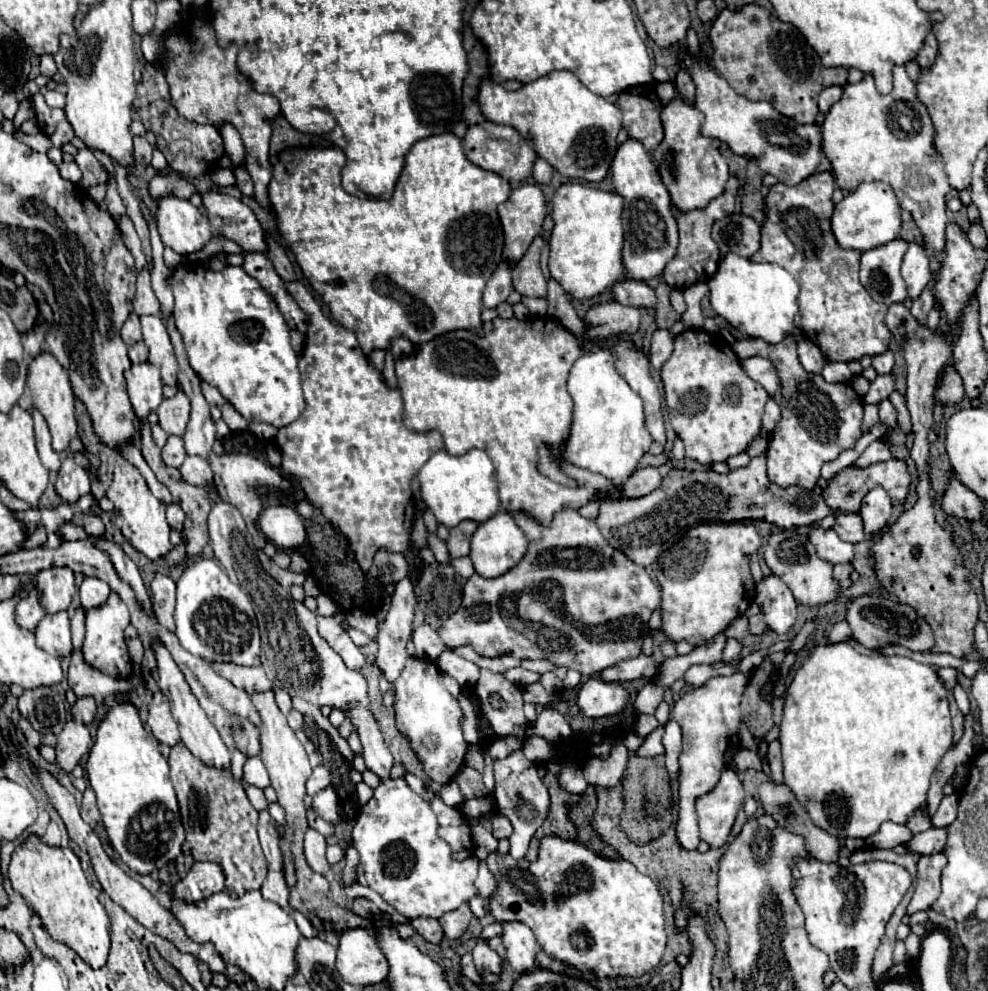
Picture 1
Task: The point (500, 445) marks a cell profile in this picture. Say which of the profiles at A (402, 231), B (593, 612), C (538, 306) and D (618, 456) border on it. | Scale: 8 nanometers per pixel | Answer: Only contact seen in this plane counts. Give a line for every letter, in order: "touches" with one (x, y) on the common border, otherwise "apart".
A: touches (454, 330)
B: touches (539, 521)
C: touches (538, 317)
D: touches (571, 400)

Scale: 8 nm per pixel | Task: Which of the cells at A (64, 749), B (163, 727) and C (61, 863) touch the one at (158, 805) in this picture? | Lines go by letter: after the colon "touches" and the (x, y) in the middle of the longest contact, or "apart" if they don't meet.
A: touches (90, 746)
B: touches (152, 733)
C: apart

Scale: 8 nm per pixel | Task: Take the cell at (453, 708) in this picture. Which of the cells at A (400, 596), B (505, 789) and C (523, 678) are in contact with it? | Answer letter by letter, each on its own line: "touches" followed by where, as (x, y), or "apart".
A: touches (401, 671)
B: apart
C: apart

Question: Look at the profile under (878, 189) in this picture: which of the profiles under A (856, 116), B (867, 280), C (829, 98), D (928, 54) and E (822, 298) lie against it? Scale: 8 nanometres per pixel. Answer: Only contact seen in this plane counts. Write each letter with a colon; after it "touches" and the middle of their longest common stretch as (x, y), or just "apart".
A: touches (884, 183)
B: touches (880, 245)
C: apart
D: apart
E: touches (836, 238)

